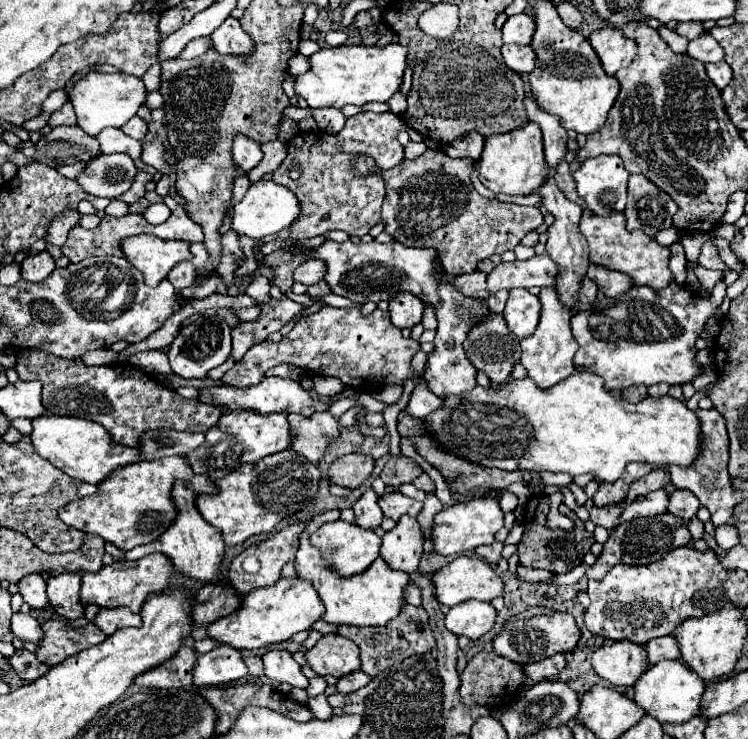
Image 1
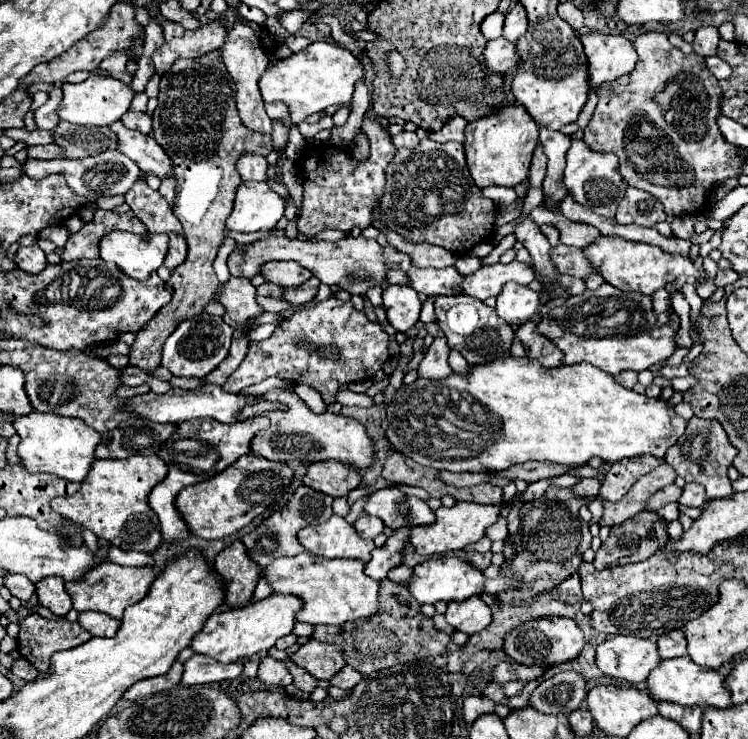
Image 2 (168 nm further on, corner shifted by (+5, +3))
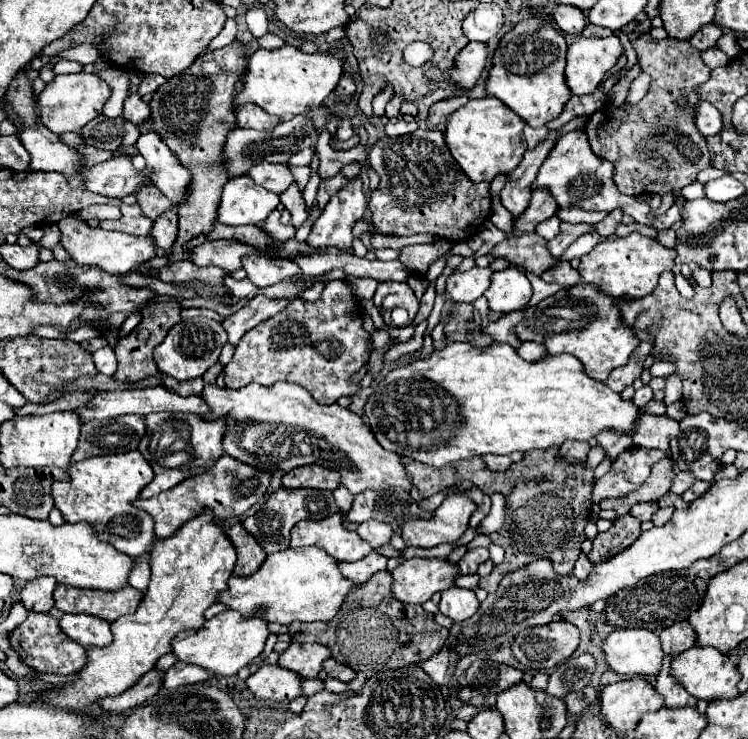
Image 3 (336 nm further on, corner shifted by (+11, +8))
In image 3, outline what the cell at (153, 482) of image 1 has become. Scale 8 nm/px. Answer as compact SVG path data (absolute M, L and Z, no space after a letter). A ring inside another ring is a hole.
M139 451L89 457L85 461L71 463L67 473L71 481L55 481L51 493L55 507L63 513L67 523L87 521L95 527L95 535L101 541L111 543L131 557L141 557L149 551L155 539L153 519L147 513L141 513L133 501L139 497L141 489L153 481L153 469Z

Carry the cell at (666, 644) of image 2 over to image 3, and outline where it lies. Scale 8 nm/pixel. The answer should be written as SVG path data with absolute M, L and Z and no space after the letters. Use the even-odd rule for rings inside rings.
M681 621L681 623L675 623L667 629L663 629L661 643L663 643L665 653L679 655L679 653L691 649L693 645L697 645L697 633L687 621Z

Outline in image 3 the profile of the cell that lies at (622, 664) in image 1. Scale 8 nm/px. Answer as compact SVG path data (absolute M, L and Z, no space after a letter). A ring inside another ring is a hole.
M615 629L603 643L607 665L621 675L653 677L661 671L663 649L649 629Z

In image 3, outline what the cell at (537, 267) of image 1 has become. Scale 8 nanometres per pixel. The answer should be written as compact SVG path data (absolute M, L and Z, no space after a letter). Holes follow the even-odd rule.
M477 265L465 273L453 273L447 277L447 295L453 301L473 303L489 287L491 273L491 269L481 269Z

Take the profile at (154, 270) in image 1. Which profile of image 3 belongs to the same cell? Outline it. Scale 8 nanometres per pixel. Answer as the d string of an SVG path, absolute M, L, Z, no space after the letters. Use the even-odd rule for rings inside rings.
M73 215L61 219L57 225L61 229L63 249L79 265L97 265L111 275L123 275L123 273L133 271L139 263L145 263L151 257L155 257L153 237L133 237L133 235L127 235L123 231L103 231L99 227L91 229L85 221L81 221Z

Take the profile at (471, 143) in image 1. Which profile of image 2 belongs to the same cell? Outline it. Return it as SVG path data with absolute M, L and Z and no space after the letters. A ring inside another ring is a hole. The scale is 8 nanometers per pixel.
M461 116L451 118L439 132L431 132L429 138L435 142L465 142L465 126L467 120Z

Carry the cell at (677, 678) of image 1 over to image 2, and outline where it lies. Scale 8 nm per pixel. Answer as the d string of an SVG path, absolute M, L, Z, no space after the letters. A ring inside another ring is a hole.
M689 656L661 660L659 666L651 670L647 678L647 690L655 702L673 702L679 706L715 706L715 708L731 706L729 692L723 690L723 676L717 670L697 666Z

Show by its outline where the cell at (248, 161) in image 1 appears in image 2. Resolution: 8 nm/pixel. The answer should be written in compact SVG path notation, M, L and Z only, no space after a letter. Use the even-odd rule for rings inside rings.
M243 154L239 162L235 164L239 168L239 174L243 180L269 180L267 176L267 160L263 156L255 154Z

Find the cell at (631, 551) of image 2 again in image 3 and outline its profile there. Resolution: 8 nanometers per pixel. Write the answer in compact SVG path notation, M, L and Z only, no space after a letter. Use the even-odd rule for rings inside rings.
M623 515L617 523L611 525L609 531L599 533L593 539L593 549L589 553L589 561L591 563L601 563L611 559L613 555L617 555L619 551L627 549L633 541L639 539L641 529L639 529L641 521L635 519L633 515Z

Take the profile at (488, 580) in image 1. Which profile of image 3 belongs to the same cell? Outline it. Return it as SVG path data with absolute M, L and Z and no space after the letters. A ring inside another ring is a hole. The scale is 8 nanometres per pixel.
M405 559L391 573L391 593L397 601L423 605L437 591L445 591L457 577L457 567L443 559Z

